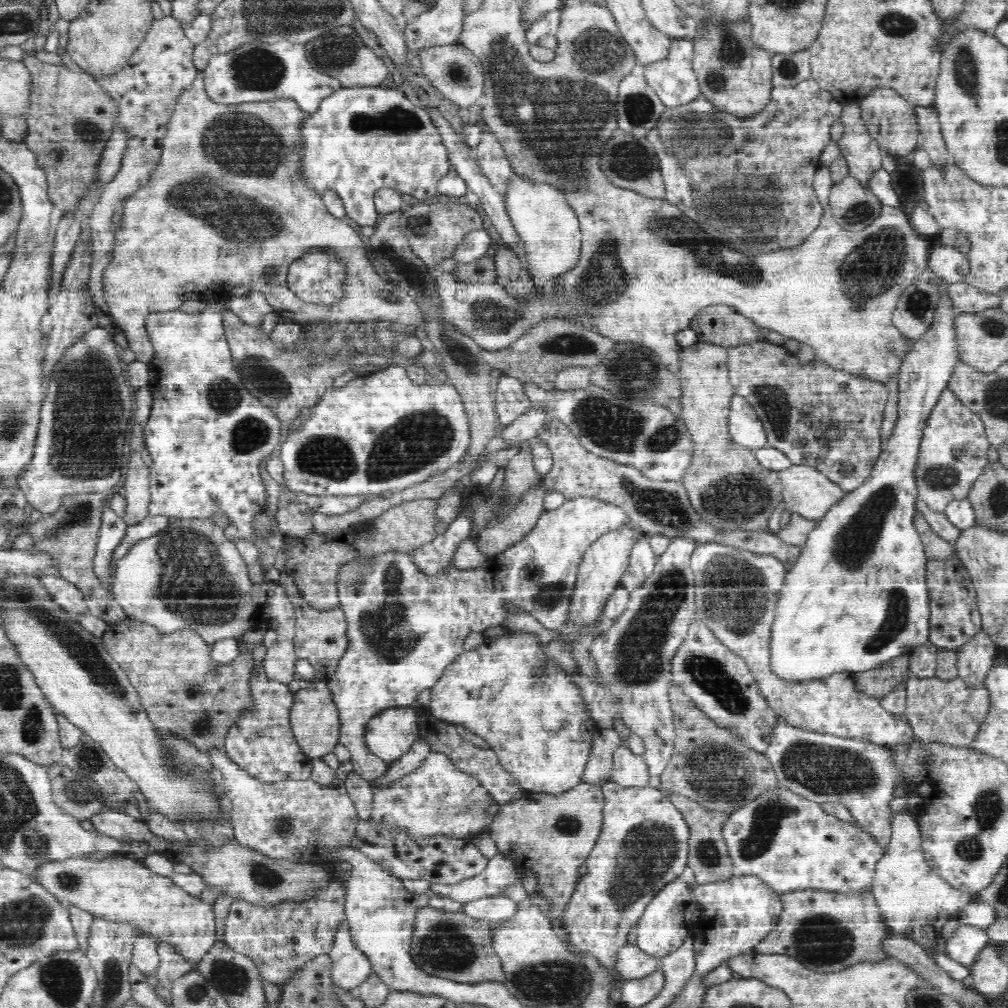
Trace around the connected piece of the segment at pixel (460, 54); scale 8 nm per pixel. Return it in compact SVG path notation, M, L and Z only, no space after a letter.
M459 40L456 43L426 48L418 54L424 74L447 99L462 108L480 103L483 96L484 69L479 58Z

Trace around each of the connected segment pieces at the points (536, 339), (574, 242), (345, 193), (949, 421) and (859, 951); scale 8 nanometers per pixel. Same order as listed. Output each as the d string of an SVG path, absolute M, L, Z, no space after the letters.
M546 320L534 326L528 334L520 336L510 346L490 350L481 348L482 360L494 370L500 370L536 388L552 391L555 389L555 376L563 368L591 367L598 364L600 356L606 354L615 342L565 320Z
M512 172L500 192L503 210L511 222L523 250L524 262L536 285L544 285L562 272L574 268L581 249L583 233L579 218L562 187L540 182Z
M385 85L337 90L322 101L314 114L309 114L302 135L306 145L302 177L320 192L328 187L334 188L342 197L345 214L360 226L376 226L379 212L375 208L375 192L379 188L392 187L411 194L417 200L428 202L438 194L438 181L450 170L448 148L443 143L430 110L414 104L398 90L386 88Z
M946 389L927 418L919 446L916 466L919 500L936 512L945 510L950 500L966 497L970 488L988 462L989 440L979 416L963 406Z
M864 886L864 888L852 892L808 888L779 895L779 899L782 905L779 920L766 933L766 936L762 938L754 950L789 956L803 963L808 970L822 974L824 972L830 974L832 972L842 972L842 970L858 964L882 964L886 960L894 960L884 947L886 940L893 933L885 923L871 886Z

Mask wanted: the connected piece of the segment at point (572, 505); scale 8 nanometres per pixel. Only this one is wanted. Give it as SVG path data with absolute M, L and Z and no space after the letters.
M584 495L565 499L558 508L542 512L533 527L514 542L518 544L518 552L509 547L504 552L506 556L512 554L514 562L518 556L518 574L510 574L500 568L496 570L491 560L484 569L464 572L455 567L442 576L427 578L415 570L409 555L400 550L386 550L367 557L356 554L353 559L340 563L335 570L335 587L339 606L343 608L348 622L350 648L346 650L344 659L340 660L338 671L328 685L340 711L342 726L339 743L350 752L349 762L354 767L353 772L368 782L386 772L389 764L373 754L366 743L366 728L370 720L382 711L410 704L421 690L432 688L446 665L464 651L462 645L470 632L484 632L488 627L504 623L506 602L533 615L546 628L560 629L570 616L578 568L586 549L606 529L617 527L624 521L628 521L628 517L620 508L598 497Z

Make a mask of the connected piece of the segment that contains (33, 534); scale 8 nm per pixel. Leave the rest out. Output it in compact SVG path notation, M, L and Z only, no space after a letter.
M92 491L64 493L53 511L44 513L34 522L26 521L20 530L32 538L32 544L26 548L26 553L44 555L64 580L75 584L83 592L89 613L111 624L126 618L127 614L114 598L112 591L95 578L93 571L93 556L101 527L101 500L102 496Z

